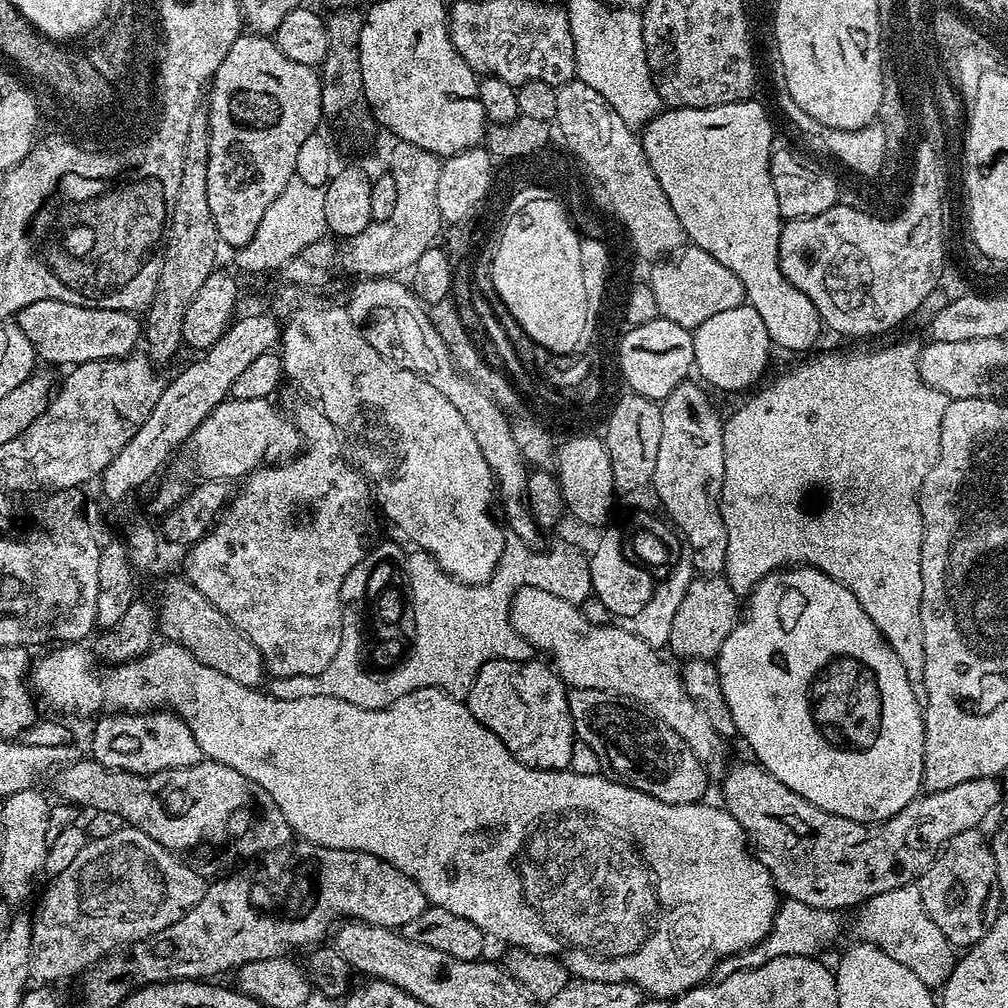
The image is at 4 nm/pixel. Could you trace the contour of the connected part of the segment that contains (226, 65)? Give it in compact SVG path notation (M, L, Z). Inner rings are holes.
M241 34L230 46L226 58L222 58L222 62L217 66L216 75L211 77L210 91L206 96L206 111L208 114L208 129L210 130L210 158L206 170L206 198L210 198L210 214L214 214L217 237L223 243L225 240L230 246L229 249L235 250L241 248L246 242L250 242L250 238L254 238L254 230L258 230L258 222L262 222L262 214L266 214L266 206L270 206L270 202L274 202L274 198L278 198L278 194L282 194L282 190L286 190L288 183L295 177L295 163L302 142L305 142L310 134L314 134L321 127L320 115L326 111L322 76L316 68L302 66L302 62L294 62L294 58L288 58L286 54L282 54L282 50L276 44L275 39L264 34Z

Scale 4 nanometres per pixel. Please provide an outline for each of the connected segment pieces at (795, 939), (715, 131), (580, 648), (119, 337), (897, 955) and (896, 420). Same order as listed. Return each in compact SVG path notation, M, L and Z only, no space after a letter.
M783 899L776 909L775 918L772 920L771 930L754 947L733 956L725 957L716 965L715 977L729 977L738 969L757 968L764 965L771 958L788 956L813 957L822 946L826 946L838 934L839 915L821 908L813 908L796 899Z
M753 98L717 108L668 108L644 125L642 143L666 198L670 198L670 206L674 206L674 214L678 214L678 222L682 222L685 237L738 274L747 303L762 314L762 322L766 322L766 330L777 349L804 352L815 346L822 333L822 321L814 302L795 288L780 269L782 217L770 174L772 120L758 101Z
M520 588L512 598L512 628L535 651L537 648L538 651L545 652L549 656L547 659L551 667L568 688L606 690L637 706L643 706L657 720L670 726L670 730L674 730L674 734L678 734L678 738L682 738L682 742L686 742L690 750L694 750L694 754L704 763L709 773L723 773L726 768L726 763L724 764L725 737L720 736L718 730L714 730L708 715L695 704L690 694L686 694L681 673L677 669L675 672L660 657L661 653L647 640L638 638L633 632L628 631L627 627L615 628L615 626L616 624L612 622L606 625L594 625L588 622L577 605L566 602L558 598L558 594L550 594L541 588Z
M39 300L30 302L22 311L17 312L14 323L26 334L30 346L41 361L49 360L52 364L68 364L75 366L91 360L120 360L124 356L133 355L137 351L136 343L142 340L142 324L133 313L126 310L110 308L87 308L70 302L57 300Z
M919 883L898 886L898 890L886 890L886 894L878 894L865 900L855 913L854 930L865 944L873 944L878 950L890 954L894 962L902 962L902 966L910 966L918 978L933 990L943 988L950 978L958 959L957 949L934 926L934 918L926 914L926 906L922 906L922 894Z
M892 344L889 348L878 349L877 352L856 352L853 356L839 356L836 352L830 352L826 356L818 357L817 360L806 361L800 368L788 373L780 382L770 387L768 392L758 395L750 404L744 405L738 412L734 413L732 417L727 417L724 420L724 481L720 495L720 509L722 510L722 518L726 522L726 562L724 563L723 575L730 582L737 598L747 597L763 576L769 576L772 572L781 571L789 566L807 566L822 570L830 578L842 582L842 586L846 586L846 590L850 590L850 594L854 594L854 598L858 598L862 610L866 610L866 614L870 614L870 622L874 622L874 626L878 626L878 630L884 636L884 641L892 647L894 654L898 654L898 662L902 662L906 666L906 678L910 678L910 690L914 690L914 698L918 698L918 702L923 706L928 703L928 695L926 694L926 674L924 673L926 670L926 650L922 646L922 618L920 617L920 607L922 606L922 534L924 533L922 514L920 513L920 491L922 490L922 482L926 482L926 474L930 474L934 462L938 462L938 450L942 438L942 416L946 414L947 402L944 392L932 388L920 376L921 351L920 344Z

